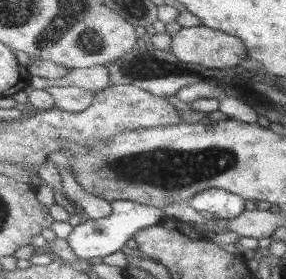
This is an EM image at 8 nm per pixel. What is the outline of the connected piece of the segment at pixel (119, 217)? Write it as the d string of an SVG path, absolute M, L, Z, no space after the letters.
M118 200L110 203L112 213L98 220L86 220L73 228L68 236L68 244L80 259L94 259L94 257L108 257L120 251L130 239L135 237L141 229L160 224L166 220L163 208L142 205L136 201Z

